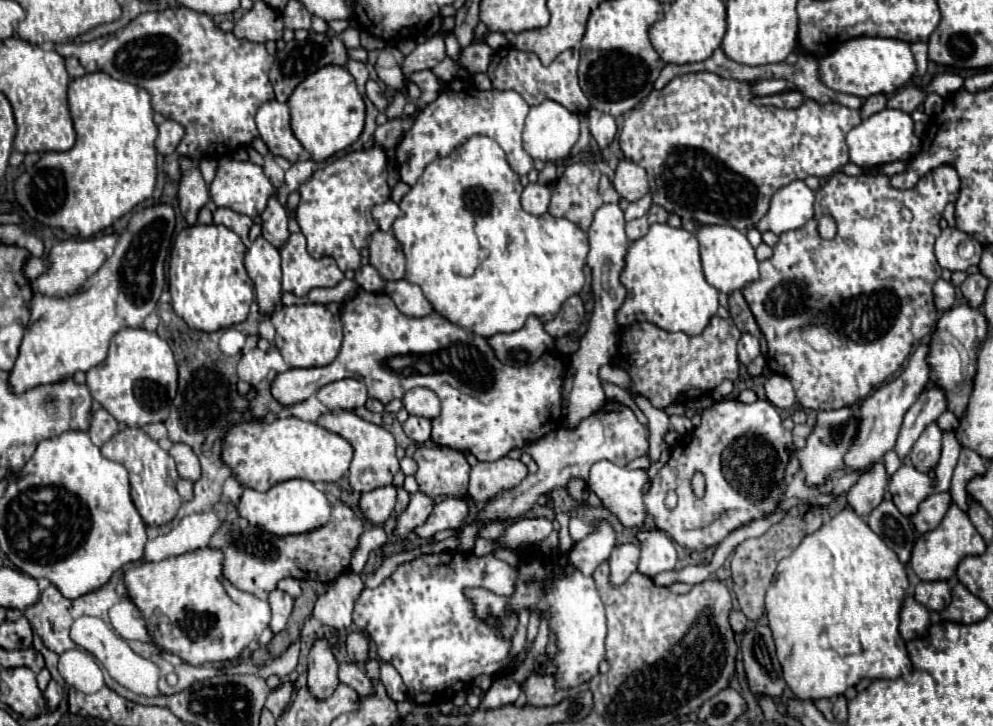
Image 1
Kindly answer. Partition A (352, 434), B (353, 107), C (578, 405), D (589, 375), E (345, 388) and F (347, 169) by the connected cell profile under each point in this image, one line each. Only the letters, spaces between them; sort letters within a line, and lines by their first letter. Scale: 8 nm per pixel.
A
B
C D
E
F

